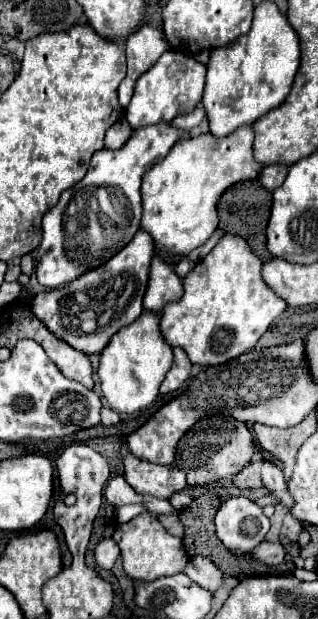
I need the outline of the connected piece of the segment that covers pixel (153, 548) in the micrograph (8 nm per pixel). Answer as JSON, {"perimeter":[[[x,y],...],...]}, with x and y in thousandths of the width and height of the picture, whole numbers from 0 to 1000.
{"perimeter":[[[450,827],[406,840],[399,847],[374,847],[355,859],[355,872],[381,889],[387,918],[418,937],[487,937],[506,931],[544,931],[582,924],[582,911],[594,908],[582,882],[563,869],[538,866],[500,843],[494,830]]]}

